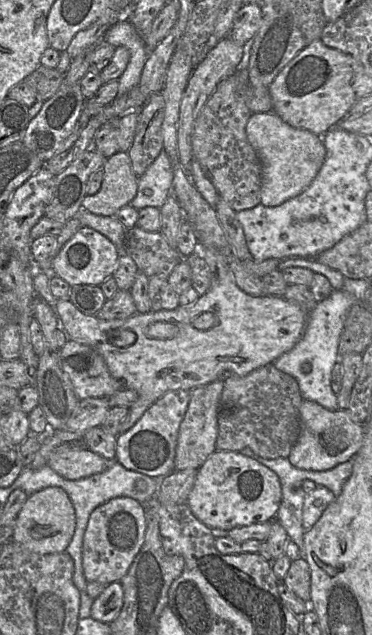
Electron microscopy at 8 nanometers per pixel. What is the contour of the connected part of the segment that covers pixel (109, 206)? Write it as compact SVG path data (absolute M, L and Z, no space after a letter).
M118 152L108 157L102 167L104 176L100 190L94 195L86 195L82 201L84 209L103 216L116 216L123 206L131 203L137 194L139 178L134 173L127 152Z

